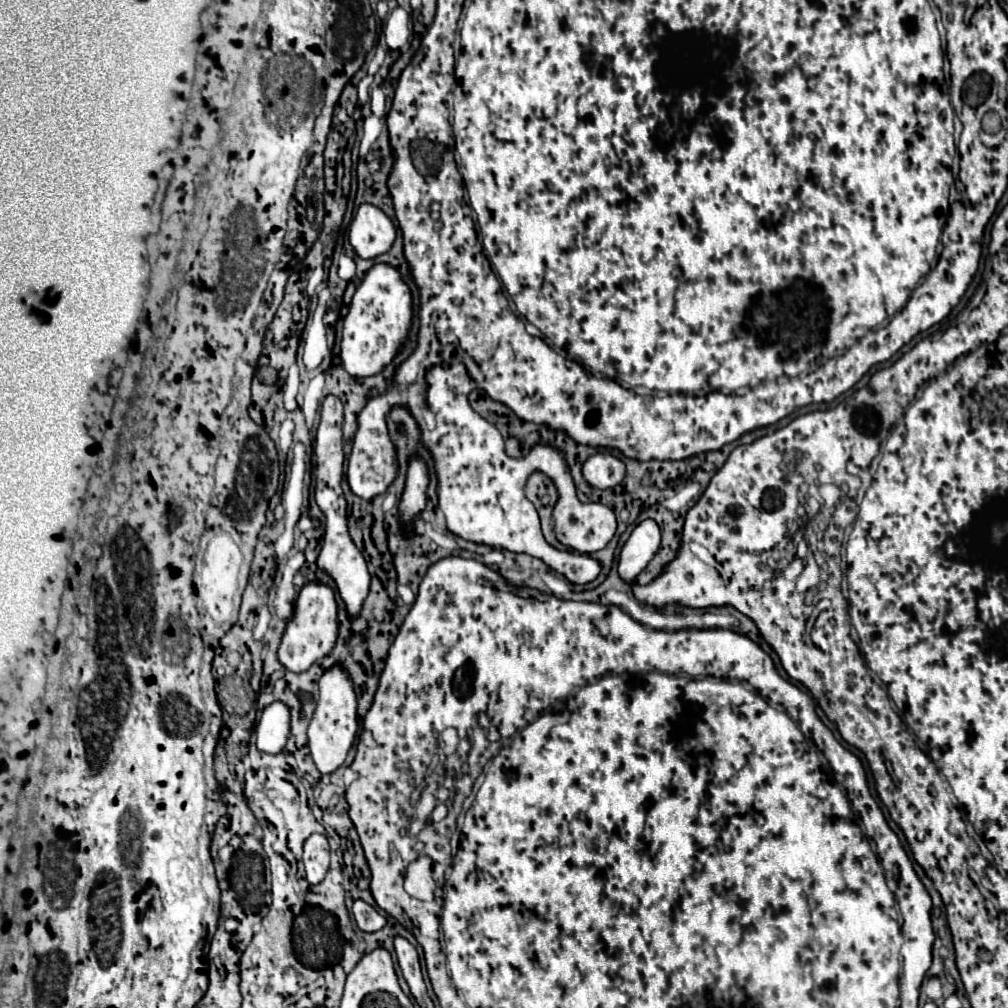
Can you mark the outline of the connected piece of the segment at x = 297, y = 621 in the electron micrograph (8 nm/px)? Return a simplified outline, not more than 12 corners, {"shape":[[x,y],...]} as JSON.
{"shape":[[304,585],[278,661],[304,673],[338,633],[334,591]]}

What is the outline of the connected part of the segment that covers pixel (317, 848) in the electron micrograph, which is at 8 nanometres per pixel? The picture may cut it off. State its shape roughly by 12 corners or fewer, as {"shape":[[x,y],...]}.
{"shape":[[320,833],[304,841],[306,879],[320,883],[330,866],[328,839]]}

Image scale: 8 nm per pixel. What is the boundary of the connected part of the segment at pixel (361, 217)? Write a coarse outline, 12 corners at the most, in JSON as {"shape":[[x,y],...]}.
{"shape":[[360,205],[350,245],[362,259],[386,253],[394,227],[386,213]]}

